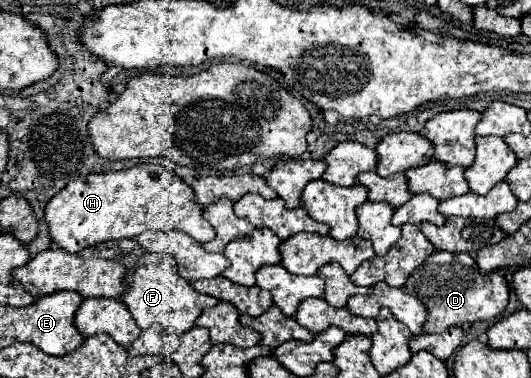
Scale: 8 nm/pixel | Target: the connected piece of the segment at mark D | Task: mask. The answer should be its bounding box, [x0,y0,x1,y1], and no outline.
[404,252,508,332]

